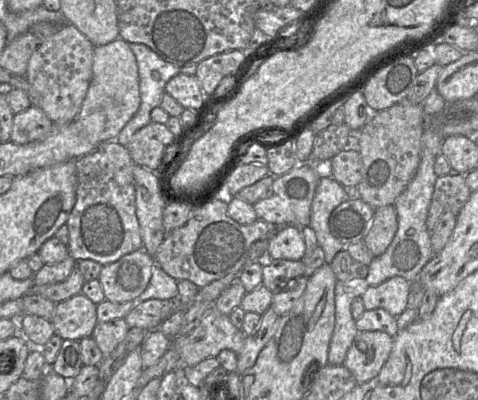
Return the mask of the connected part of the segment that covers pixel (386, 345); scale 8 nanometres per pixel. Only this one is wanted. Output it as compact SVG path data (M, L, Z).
M383 331L358 332L343 362L357 384L376 377L387 361L394 337Z

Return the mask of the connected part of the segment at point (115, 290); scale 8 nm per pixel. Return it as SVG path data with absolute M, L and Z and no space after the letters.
M143 248L103 265L98 277L106 300L125 303L137 299L147 288L154 258Z

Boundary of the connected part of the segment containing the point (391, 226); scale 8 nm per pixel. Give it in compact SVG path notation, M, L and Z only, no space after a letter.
M394 205L376 208L363 242L374 257L385 252L398 228Z

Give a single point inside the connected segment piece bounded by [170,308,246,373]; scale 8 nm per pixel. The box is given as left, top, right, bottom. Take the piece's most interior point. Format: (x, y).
(216, 332)

